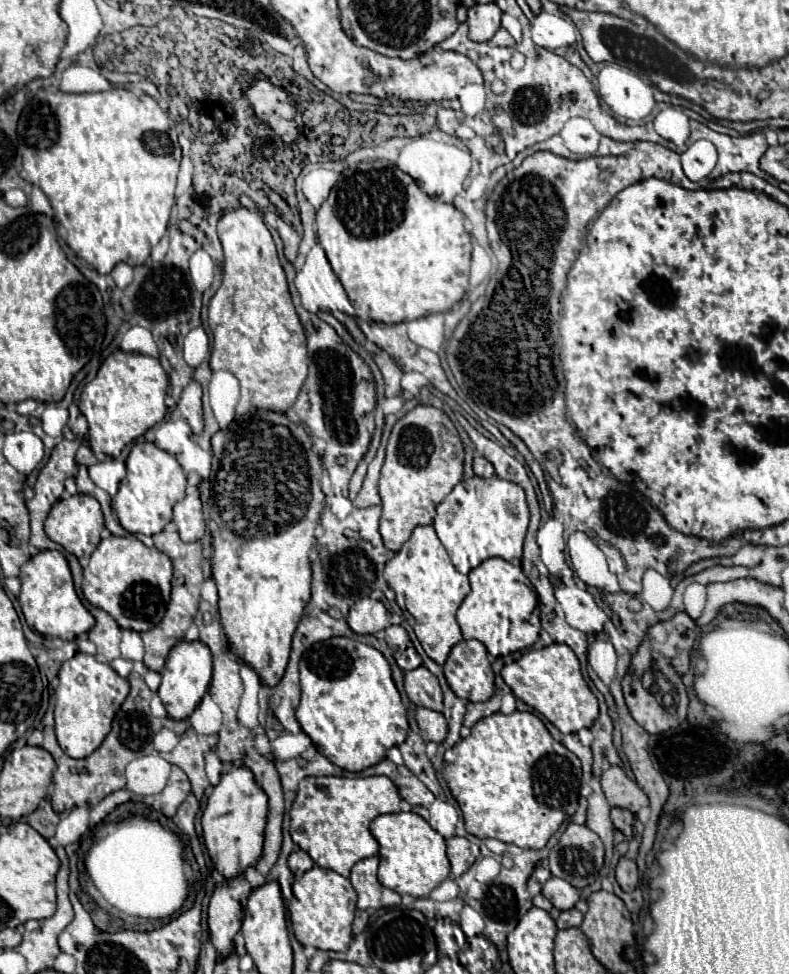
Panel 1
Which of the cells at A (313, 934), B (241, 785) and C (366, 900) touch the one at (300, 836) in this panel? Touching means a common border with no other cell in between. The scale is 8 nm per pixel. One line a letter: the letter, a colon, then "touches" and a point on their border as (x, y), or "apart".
A: touches (331, 869)
B: apart
C: touches (359, 860)

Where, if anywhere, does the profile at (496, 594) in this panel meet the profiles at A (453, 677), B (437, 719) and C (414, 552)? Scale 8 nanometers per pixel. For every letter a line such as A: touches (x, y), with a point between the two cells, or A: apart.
A: touches (481, 643)
B: apart
C: touches (459, 607)

